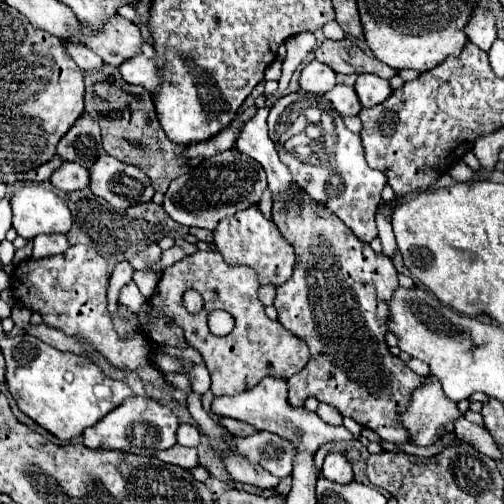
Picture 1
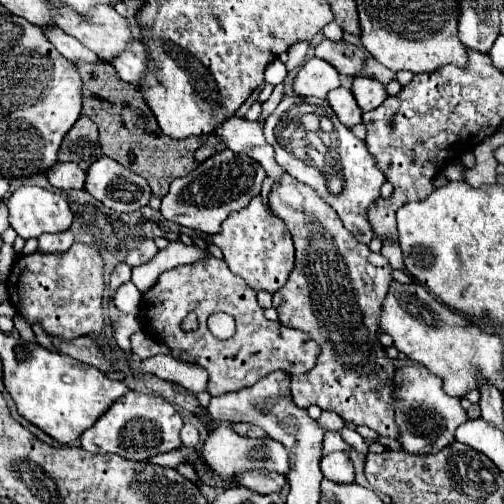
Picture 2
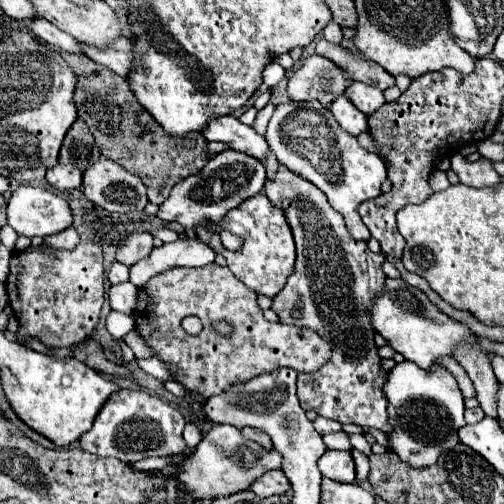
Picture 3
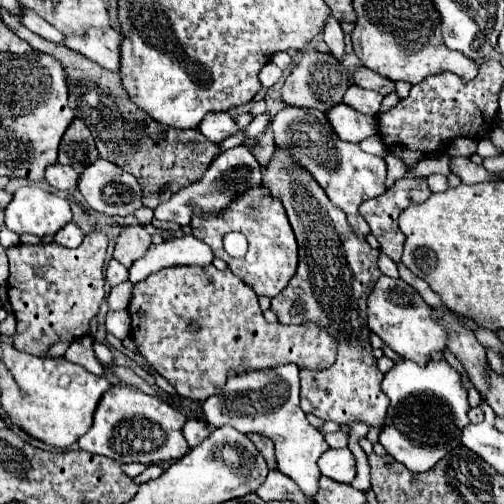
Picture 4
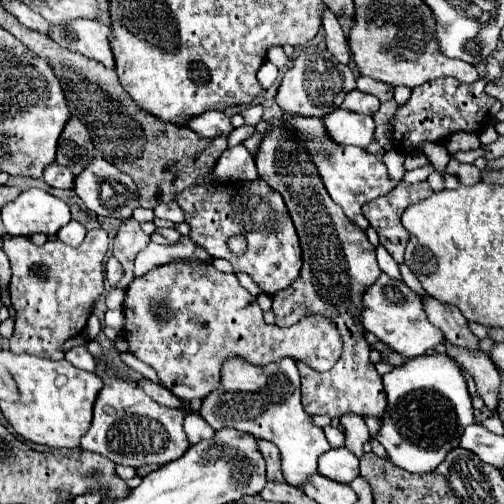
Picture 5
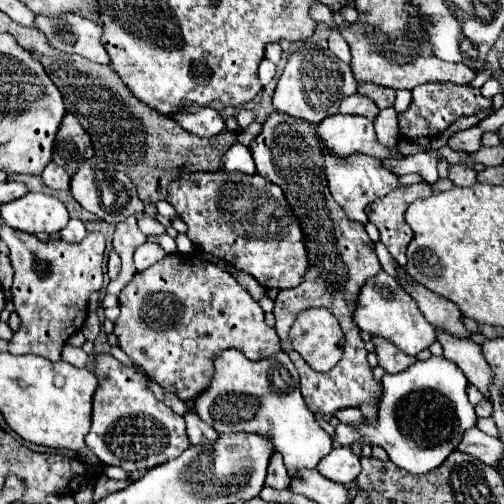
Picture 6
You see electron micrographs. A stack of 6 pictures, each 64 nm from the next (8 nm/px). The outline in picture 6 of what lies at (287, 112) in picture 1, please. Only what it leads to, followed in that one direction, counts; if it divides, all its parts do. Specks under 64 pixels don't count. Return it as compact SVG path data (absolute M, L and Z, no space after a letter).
M320 140L320 150L322 150L322 156L324 156L324 172L326 172L326 178L328 178L328 186L330 186L330 192L334 196L334 200L342 206L342 210L346 212L346 216L350 220L356 220L360 224L366 224L368 218L364 214L364 208L372 202L372 200L378 200L382 196L386 196L388 192L392 192L394 188L398 188L398 176L394 176L390 170L386 170L382 166L380 160L372 158L372 156L366 156L366 154L352 154L352 156L346 156L346 158L340 158L332 152L328 152L328 148L324 146L324 142Z

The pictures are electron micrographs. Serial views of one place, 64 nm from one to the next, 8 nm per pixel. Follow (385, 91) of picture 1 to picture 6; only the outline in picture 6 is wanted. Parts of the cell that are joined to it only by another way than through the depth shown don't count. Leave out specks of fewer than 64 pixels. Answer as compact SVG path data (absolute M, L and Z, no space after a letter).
M352 94L352 96L346 96L346 100L340 104L340 112L342 114L360 114L360 116L374 120L378 114L378 108L376 108L376 104L372 104L372 100L368 100L368 96Z

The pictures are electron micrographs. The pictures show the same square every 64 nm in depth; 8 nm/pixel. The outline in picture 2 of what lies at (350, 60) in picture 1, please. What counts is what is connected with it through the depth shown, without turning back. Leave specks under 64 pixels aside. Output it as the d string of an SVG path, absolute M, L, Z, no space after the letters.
M322 40L316 46L316 56L322 60L328 60L328 64L332 64L340 74L346 74L346 76L372 76L382 84L388 84L390 80L396 78L396 72L384 68L362 48L348 42Z

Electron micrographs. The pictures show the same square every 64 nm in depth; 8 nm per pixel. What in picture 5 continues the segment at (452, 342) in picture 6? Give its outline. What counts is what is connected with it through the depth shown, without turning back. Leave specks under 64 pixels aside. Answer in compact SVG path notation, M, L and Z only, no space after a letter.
M450 344L448 354L474 378L480 398L486 402L486 406L496 412L500 404L500 372L492 364L492 360L484 352L468 352L464 348L454 348Z

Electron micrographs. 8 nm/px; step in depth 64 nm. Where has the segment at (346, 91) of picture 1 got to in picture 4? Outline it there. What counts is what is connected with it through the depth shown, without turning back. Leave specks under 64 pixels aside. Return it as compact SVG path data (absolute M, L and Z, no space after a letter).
M344 102L336 104L336 108L328 112L328 120L336 134L348 142L360 142L370 134L376 134L376 120L356 112L354 108L348 108Z

